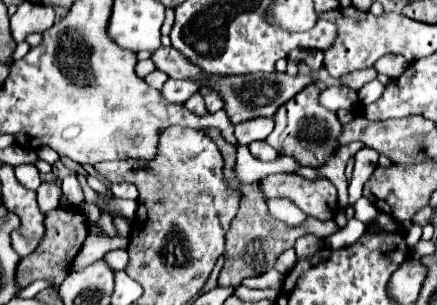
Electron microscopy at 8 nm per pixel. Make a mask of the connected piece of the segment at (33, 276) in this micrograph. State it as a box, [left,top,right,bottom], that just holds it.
[16,208,88,288]

